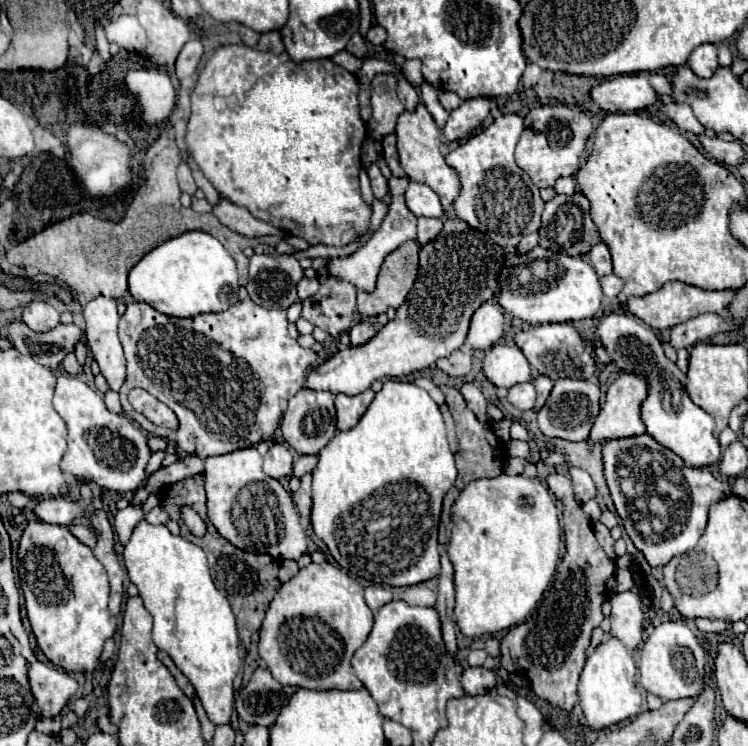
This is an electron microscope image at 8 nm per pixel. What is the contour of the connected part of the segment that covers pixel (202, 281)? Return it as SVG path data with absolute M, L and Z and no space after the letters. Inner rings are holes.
M203 231L183 233L175 239L169 239L169 241L161 243L153 251L149 251L131 269L129 285L131 285L131 295L135 297L135 301L149 303L151 307L155 307L157 311L161 311L169 317L195 317L195 315L209 313L209 311L215 311L215 313L225 311L237 301L237 291L239 291L237 269L235 269L233 257L213 235L203 233Z

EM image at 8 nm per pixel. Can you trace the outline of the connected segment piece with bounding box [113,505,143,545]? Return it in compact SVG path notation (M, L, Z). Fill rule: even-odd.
M129 505L127 509L117 511L113 519L115 519L115 521L113 521L113 529L115 529L119 541L125 545L125 543L129 541L131 533L133 533L135 525L143 519L143 511L141 511L139 507L131 507L131 505Z

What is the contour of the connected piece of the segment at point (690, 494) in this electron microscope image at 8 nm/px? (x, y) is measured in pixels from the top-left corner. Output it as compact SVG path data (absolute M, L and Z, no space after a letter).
M647 433L605 441L603 461L617 515L651 567L667 565L671 557L693 549L705 531L709 507L731 493L729 483L717 481L707 467L685 467L681 457Z

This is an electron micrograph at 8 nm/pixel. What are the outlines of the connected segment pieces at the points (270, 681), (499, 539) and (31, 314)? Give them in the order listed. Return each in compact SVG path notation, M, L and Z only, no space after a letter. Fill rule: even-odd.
M255 669L251 681L239 691L235 699L235 709L243 721L249 725L273 725L277 713L287 705L289 697L295 693L293 687L285 687L273 679L269 669Z
M523 475L475 479L465 485L453 505L447 555L455 569L455 621L463 635L477 637L519 625L533 611L551 583L561 551L561 527L555 499L545 485Z
M31 301L23 309L23 321L29 325L29 329L43 333L53 329L59 323L59 313L53 305L45 301Z

